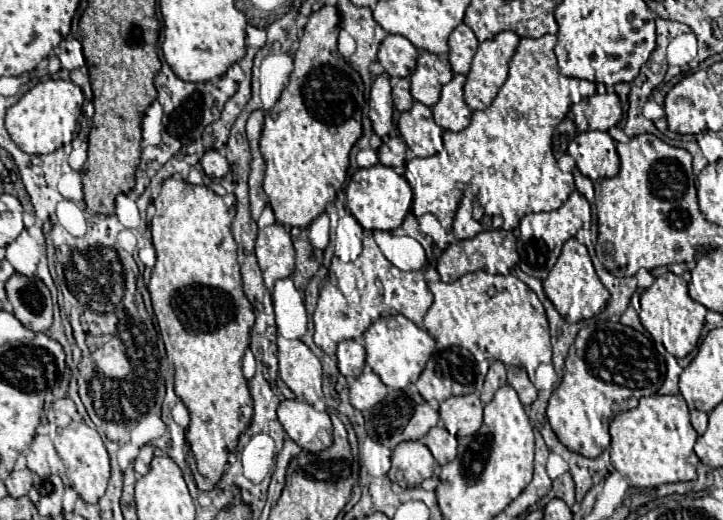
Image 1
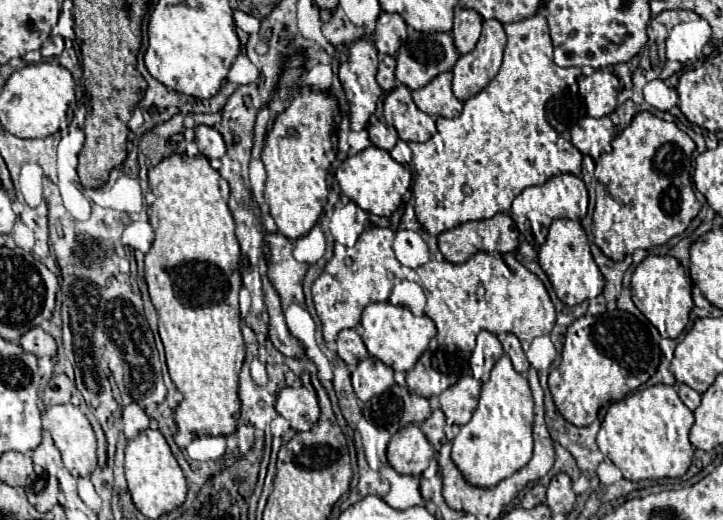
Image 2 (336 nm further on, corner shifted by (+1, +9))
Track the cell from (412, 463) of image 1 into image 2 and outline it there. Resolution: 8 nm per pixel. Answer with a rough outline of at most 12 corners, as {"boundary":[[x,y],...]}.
{"boundary":[[418,425],[388,443],[388,463],[402,475],[422,475],[432,445]]}

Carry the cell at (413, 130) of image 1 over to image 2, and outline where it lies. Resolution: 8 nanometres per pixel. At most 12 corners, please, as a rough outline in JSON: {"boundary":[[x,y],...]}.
{"boundary":[[406,85],[384,99],[384,119],[404,141],[428,141],[436,121]]}

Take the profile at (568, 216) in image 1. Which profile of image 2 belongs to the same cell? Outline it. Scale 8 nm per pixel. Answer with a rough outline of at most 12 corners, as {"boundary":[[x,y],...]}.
{"boundary":[[578,175],[550,177],[514,199],[510,217],[538,249],[554,219],[582,219]]}

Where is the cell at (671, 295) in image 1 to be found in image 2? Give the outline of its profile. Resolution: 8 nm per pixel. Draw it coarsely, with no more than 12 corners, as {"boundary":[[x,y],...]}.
{"boundary":[[648,255],[632,275],[632,301],[676,339],[694,307],[678,259]]}

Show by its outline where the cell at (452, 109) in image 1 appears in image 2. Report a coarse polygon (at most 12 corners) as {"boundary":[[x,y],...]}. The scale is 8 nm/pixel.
{"boundary":[[452,73],[414,89],[418,109],[432,117],[458,117],[462,101],[452,95]]}

